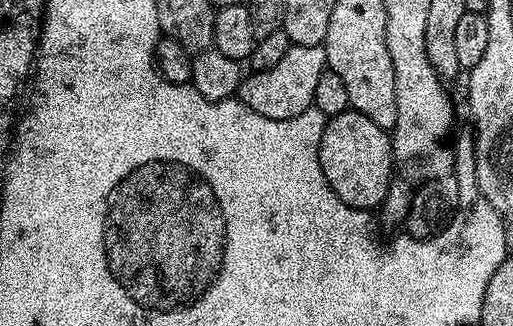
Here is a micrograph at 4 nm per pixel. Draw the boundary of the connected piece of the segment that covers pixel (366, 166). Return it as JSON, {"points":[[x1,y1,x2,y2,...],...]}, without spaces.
{"points":[[349,110,329,119,320,143,320,161,326,182,330,182,332,192,342,202,365,210,383,205,394,175,392,138,385,129,374,126,366,114]]}

